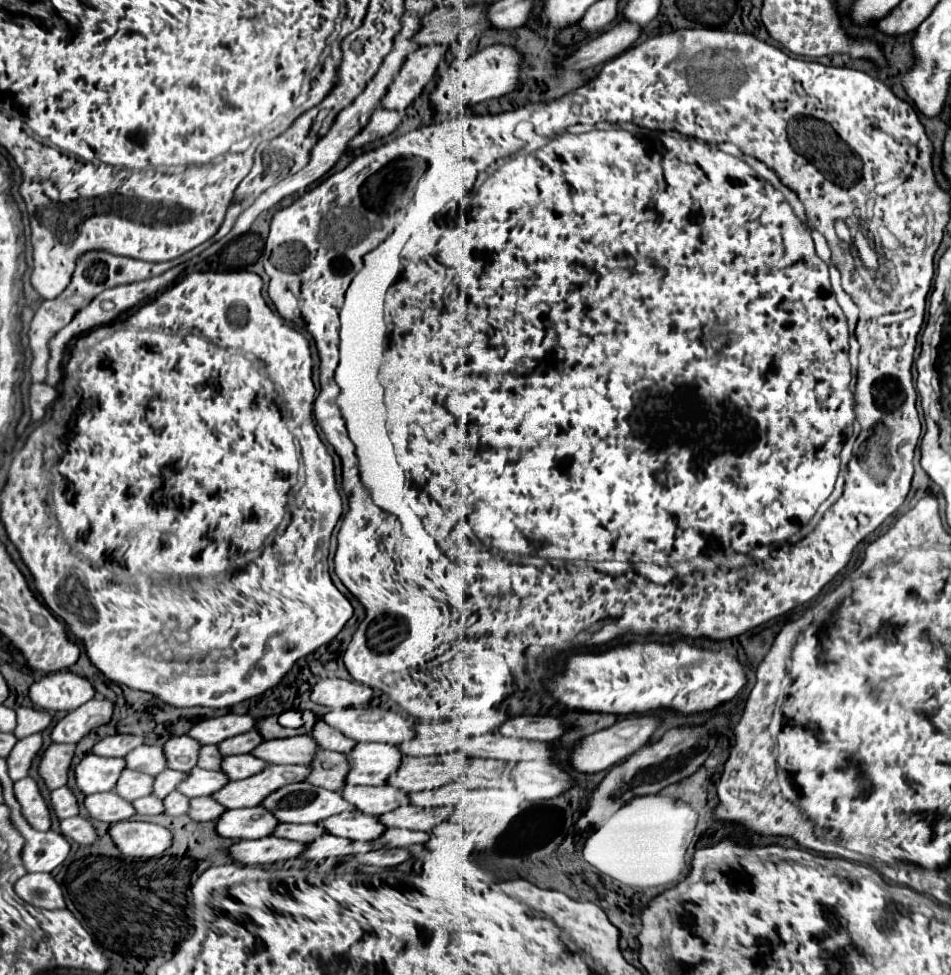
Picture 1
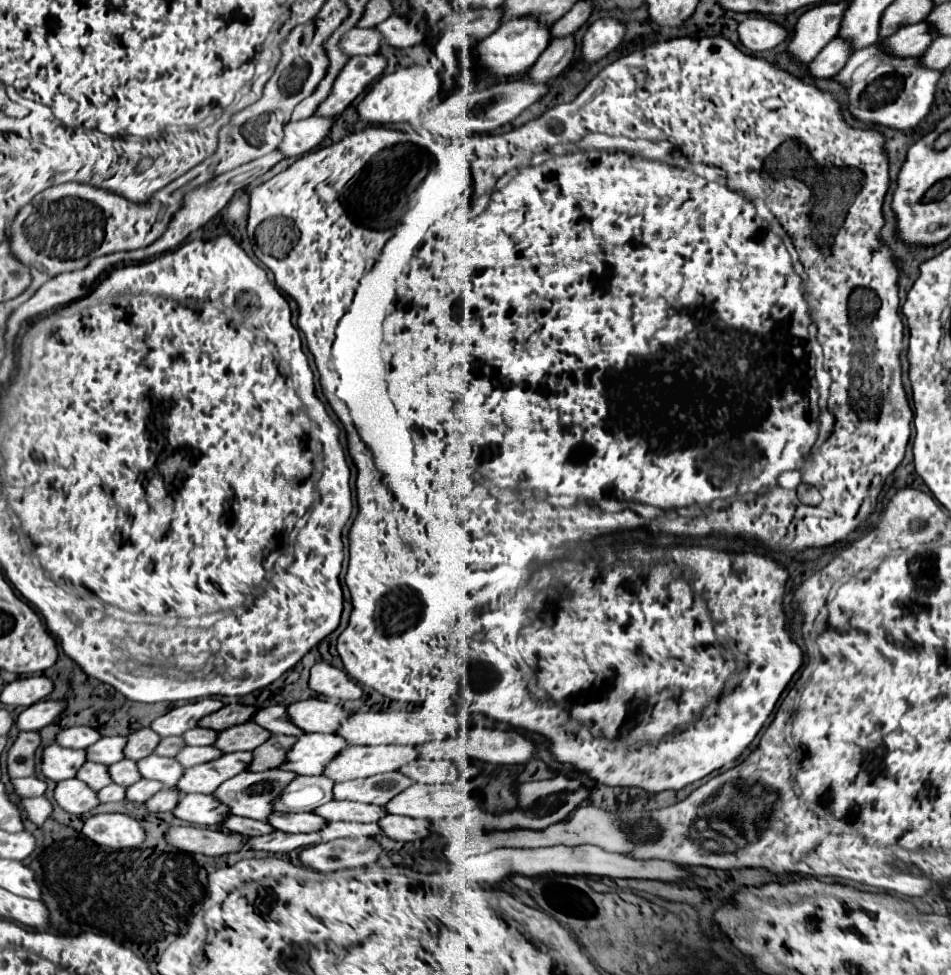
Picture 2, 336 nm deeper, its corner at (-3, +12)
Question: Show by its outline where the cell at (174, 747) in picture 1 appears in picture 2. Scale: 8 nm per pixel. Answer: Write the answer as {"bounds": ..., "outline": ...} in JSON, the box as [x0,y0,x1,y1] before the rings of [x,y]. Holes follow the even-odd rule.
{"bounds":[124,729,162,761],"outline":[[[138,729],[138,731],[128,735],[128,747],[124,749],[126,757],[134,759],[134,761],[144,759],[144,757],[154,753],[154,749],[158,747],[160,741],[162,741],[162,737],[156,731],[152,731],[152,729]]]}

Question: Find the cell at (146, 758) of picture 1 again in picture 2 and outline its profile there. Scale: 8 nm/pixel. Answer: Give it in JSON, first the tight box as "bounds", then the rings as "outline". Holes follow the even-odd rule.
{"bounds":[88,737,128,765],"outline":[[[102,737],[100,743],[94,743],[94,747],[88,747],[88,761],[112,765],[124,759],[124,747],[128,739],[126,737]]]}

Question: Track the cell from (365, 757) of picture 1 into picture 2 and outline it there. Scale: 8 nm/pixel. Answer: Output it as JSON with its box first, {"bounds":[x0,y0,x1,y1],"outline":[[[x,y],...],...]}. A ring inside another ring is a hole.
{"bounds":[280,733,350,775],"outline":[[[304,733],[280,769],[290,769],[298,775],[324,775],[328,763],[346,747],[350,747],[348,741],[336,733]]]}

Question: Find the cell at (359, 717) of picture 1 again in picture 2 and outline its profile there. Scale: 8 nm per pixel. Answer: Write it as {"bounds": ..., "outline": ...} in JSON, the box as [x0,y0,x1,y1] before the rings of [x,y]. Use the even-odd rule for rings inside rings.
{"bounds":[288,699,348,733],"outline":[[[320,699],[292,703],[288,705],[288,715],[292,723],[306,733],[336,733],[348,717],[348,713],[340,705]]]}

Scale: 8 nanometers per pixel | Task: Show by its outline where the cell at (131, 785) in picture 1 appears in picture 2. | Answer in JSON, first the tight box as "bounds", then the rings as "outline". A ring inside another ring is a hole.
{"bounds":[78,763,112,791],"outline":[[[84,763],[84,767],[80,767],[78,775],[84,783],[88,783],[94,791],[100,791],[104,789],[106,785],[112,783],[112,777],[110,777],[110,771],[108,771],[108,765],[102,765],[102,763]]]}

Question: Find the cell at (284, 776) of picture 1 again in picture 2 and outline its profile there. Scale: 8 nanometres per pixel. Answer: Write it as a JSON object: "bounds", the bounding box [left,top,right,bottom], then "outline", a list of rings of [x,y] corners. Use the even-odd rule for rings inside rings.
{"bounds":[176,753,252,793],"outline":[[[226,753],[212,763],[190,767],[176,785],[182,793],[214,793],[220,783],[246,771],[252,763],[252,753]]]}

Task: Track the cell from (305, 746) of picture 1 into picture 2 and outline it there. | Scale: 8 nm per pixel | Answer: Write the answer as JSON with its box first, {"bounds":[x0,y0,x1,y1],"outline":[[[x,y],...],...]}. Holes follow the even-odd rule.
{"bounds":[214,721,272,753],"outline":[[[252,721],[252,723],[242,723],[242,725],[220,731],[214,745],[224,753],[254,751],[256,747],[266,743],[270,737],[272,737],[272,733],[268,729],[264,729]]]}

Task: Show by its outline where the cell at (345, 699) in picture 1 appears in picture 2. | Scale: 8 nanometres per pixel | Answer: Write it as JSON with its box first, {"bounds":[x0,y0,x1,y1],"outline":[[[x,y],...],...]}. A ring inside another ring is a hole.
{"bounds":[310,661,362,703],"outline":[[[318,661],[312,667],[310,689],[318,699],[338,699],[338,703],[358,699],[362,695],[362,687],[352,677],[348,677],[344,671],[336,669],[324,661]]]}

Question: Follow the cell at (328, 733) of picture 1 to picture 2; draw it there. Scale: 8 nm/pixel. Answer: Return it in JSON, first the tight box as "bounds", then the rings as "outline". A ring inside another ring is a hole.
{"bounds":[252,705,304,737],"outline":[[[284,705],[264,707],[256,713],[256,719],[252,719],[252,721],[256,721],[258,725],[262,725],[268,731],[274,731],[274,733],[284,733],[284,735],[294,735],[294,737],[304,735],[300,729],[296,729],[296,725],[292,725]]]}

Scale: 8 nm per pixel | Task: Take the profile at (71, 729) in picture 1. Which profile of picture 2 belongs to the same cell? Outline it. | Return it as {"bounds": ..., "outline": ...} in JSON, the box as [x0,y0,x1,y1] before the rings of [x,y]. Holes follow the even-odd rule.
{"bounds":[16,699,66,731],"outline":[[[48,699],[48,701],[34,703],[18,715],[16,727],[20,731],[40,731],[46,725],[52,725],[64,709],[66,709],[66,701]]]}

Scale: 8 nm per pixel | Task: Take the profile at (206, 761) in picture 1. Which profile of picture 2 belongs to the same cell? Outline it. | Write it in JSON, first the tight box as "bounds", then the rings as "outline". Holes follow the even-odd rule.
{"bounds":[154,737,184,755],"outline":[[[164,737],[162,741],[160,741],[160,747],[156,747],[156,751],[154,753],[158,753],[158,755],[170,755],[170,753],[176,753],[178,755],[178,751],[184,747],[184,737]]]}

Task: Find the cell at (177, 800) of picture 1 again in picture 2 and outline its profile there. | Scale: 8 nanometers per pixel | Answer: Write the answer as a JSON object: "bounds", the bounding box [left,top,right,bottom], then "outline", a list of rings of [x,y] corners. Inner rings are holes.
{"bounds":[126,779,164,803],"outline":[[[140,779],[138,783],[134,783],[128,793],[126,793],[126,799],[128,801],[138,801],[138,803],[144,803],[148,801],[152,795],[156,795],[164,785],[160,781],[148,781],[148,779]]]}

